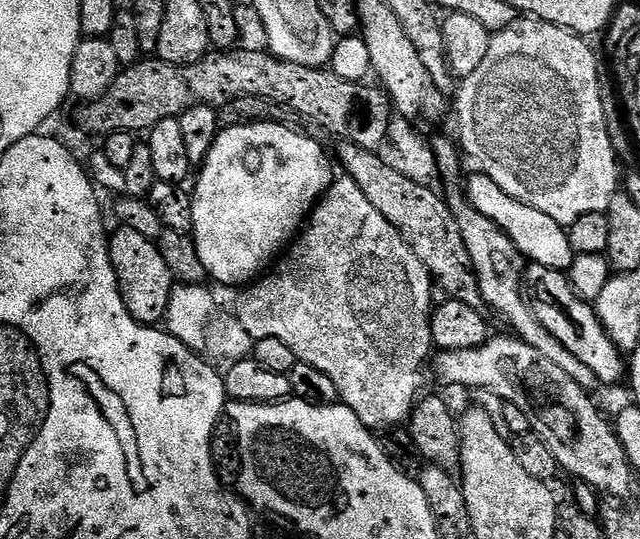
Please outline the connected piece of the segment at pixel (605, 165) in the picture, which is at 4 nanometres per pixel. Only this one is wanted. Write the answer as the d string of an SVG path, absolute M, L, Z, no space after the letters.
M536 17L518 18L516 23L512 23L507 29L496 32L490 38L487 57L483 57L483 65L479 65L479 69L475 69L475 73L471 73L463 80L459 87L459 94L456 96L456 99L458 98L457 119L461 122L459 143L464 154L468 158L470 155L478 163L477 167L489 175L492 181L503 189L504 193L510 194L511 197L517 198L529 206L534 206L552 220L561 223L562 227L566 229L575 221L579 221L579 217L584 217L586 213L606 212L611 205L612 198L619 192L619 185L617 185L619 160L611 145L605 106L601 96L603 76L597 72L597 59L593 56L592 49L585 43L588 42L582 36L573 34L568 27L557 27L553 23L546 23L544 19Z

